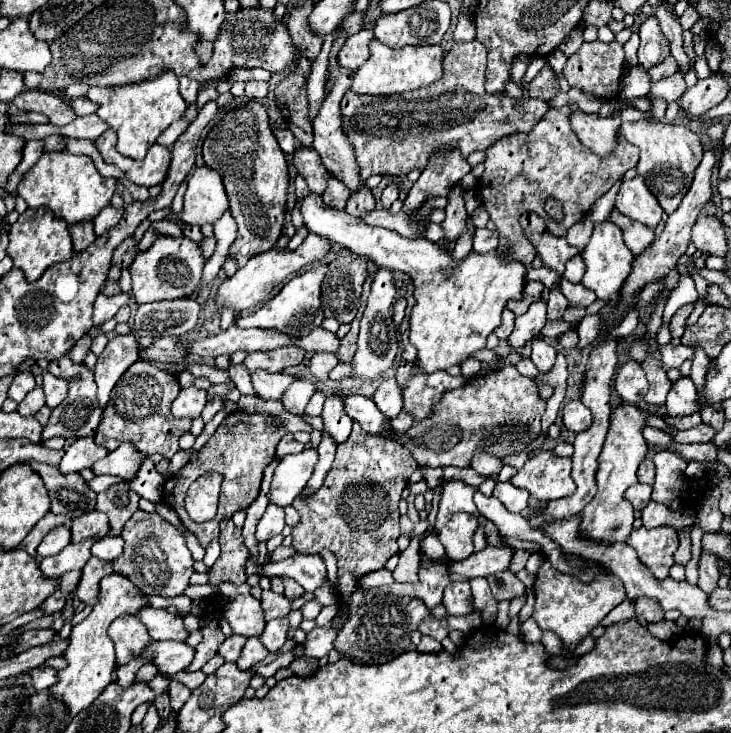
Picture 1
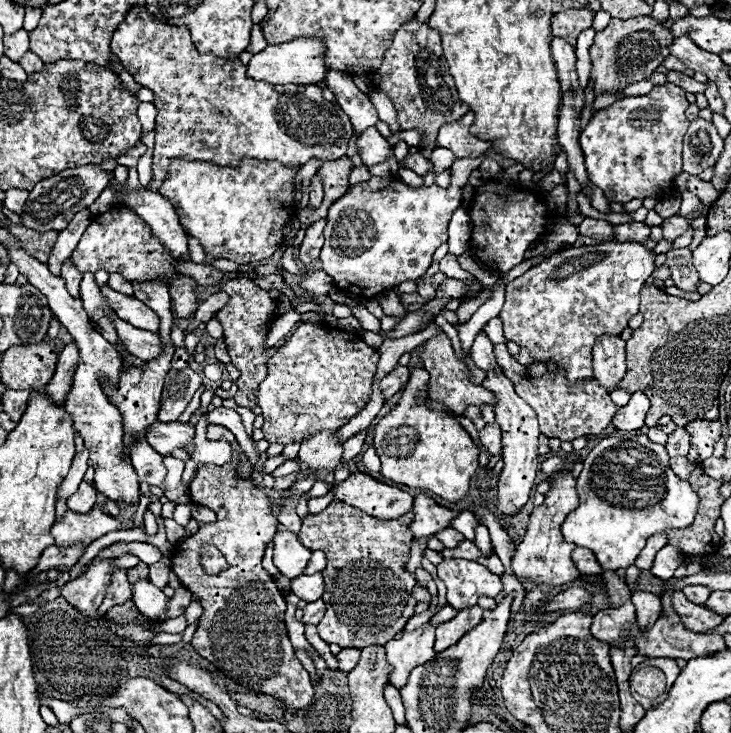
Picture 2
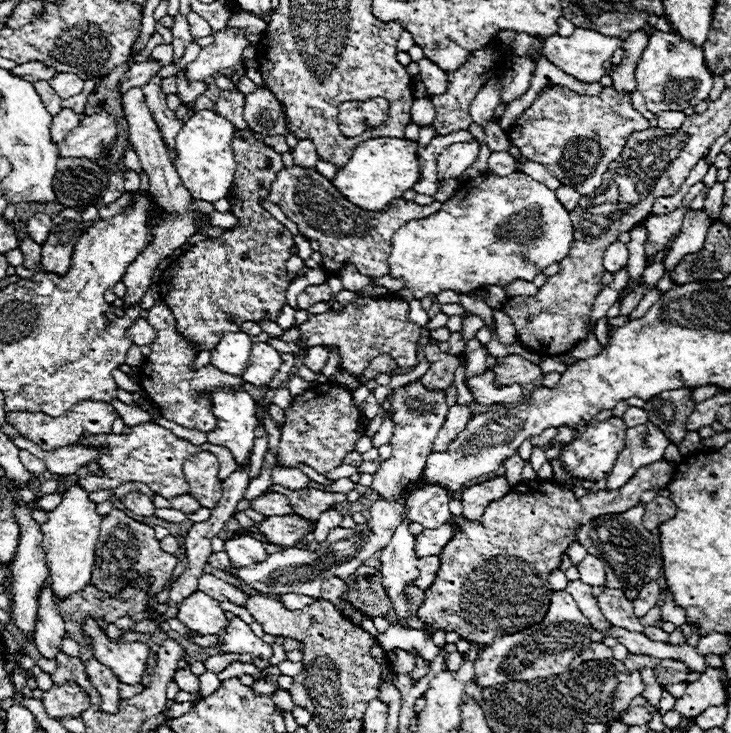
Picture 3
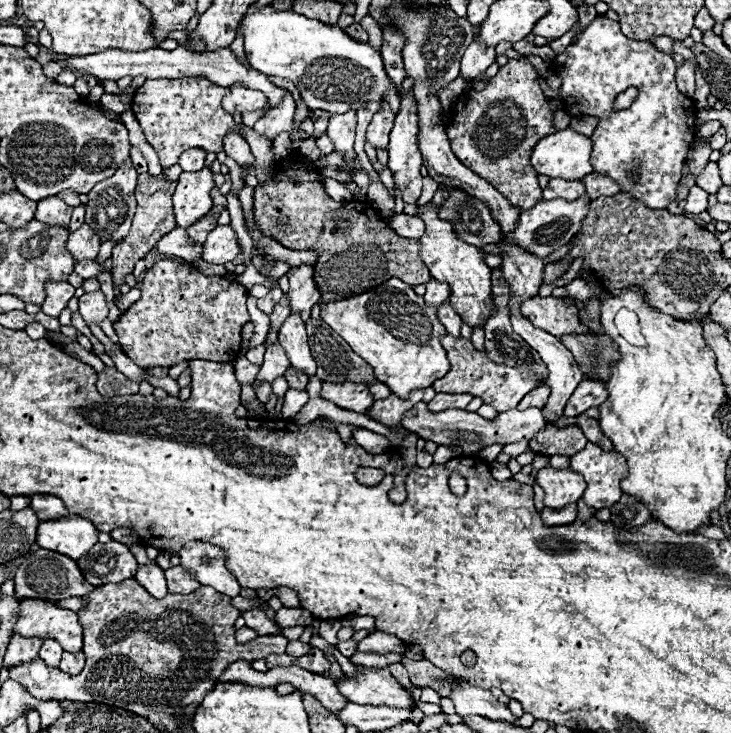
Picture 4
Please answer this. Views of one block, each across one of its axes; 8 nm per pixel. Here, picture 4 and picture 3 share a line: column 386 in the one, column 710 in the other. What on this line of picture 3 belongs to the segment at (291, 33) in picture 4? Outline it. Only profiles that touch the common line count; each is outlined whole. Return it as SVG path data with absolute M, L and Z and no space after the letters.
M656 30L638 60L636 90L646 98L646 106L654 114L662 110L684 112L708 98L712 90L712 74L704 66L704 54L700 48L692 48L692 44L680 40L676 34Z

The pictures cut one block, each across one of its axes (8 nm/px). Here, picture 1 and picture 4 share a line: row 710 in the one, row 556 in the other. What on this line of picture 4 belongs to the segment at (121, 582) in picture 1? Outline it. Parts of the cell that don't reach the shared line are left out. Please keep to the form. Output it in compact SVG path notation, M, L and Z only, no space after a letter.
M80 516L44 520L38 526L36 542L46 550L78 560L98 542L98 530L90 520Z

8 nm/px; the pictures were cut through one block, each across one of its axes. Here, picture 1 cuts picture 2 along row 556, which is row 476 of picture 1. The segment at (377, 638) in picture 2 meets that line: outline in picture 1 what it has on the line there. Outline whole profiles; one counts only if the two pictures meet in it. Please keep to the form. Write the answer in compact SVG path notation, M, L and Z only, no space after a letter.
M354 424L352 434L346 444L340 444L336 450L336 460L322 484L322 488L314 494L304 498L302 494L298 500L294 500L294 508L300 512L300 524L292 528L292 546L300 552L320 552L320 550L330 550L336 560L338 560L338 582L332 584L326 580L326 586L334 590L338 600L348 600L352 592L356 592L354 578L360 578L368 572L384 568L390 556L398 552L396 538L400 536L400 526L398 526L398 502L402 496L402 490L408 486L410 474L418 468L414 464L414 456L398 444L396 440L386 440L386 438L372 438L366 434L360 424Z

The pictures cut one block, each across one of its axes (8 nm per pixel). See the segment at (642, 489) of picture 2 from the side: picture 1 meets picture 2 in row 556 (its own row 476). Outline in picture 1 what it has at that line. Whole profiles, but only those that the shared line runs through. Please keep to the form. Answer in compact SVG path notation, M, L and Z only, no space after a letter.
M622 404L612 408L610 416L610 430L602 448L602 454L598 458L598 472L596 472L596 484L598 492L594 500L582 510L582 536L590 536L594 540L608 540L608 542L626 542L632 532L634 522L634 508L624 500L624 492L638 482L636 470L640 462L646 456L646 440L642 438L642 428L646 426L648 412Z

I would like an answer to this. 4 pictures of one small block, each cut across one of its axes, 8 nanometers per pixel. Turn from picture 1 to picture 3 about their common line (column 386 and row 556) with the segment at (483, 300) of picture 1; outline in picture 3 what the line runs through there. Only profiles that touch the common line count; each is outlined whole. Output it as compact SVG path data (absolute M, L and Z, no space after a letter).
M240 536L234 540L226 540L224 552L230 556L232 564L236 564L238 568L258 564L268 558L268 554L264 550L264 542L260 542L252 536Z

